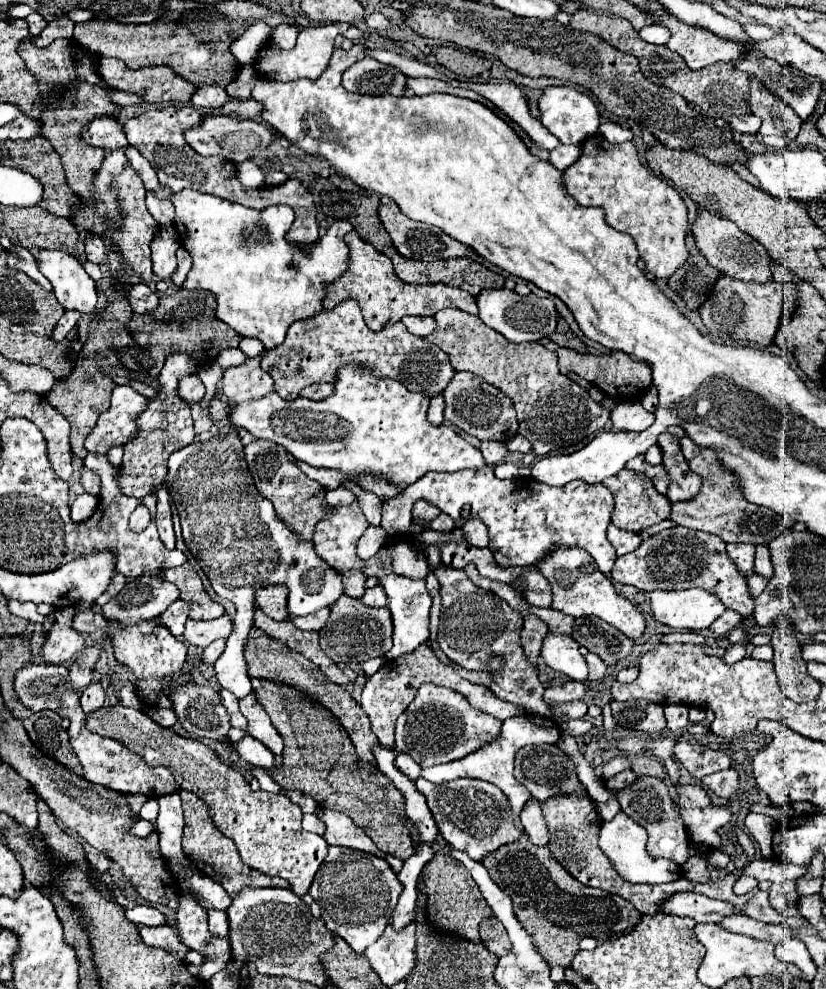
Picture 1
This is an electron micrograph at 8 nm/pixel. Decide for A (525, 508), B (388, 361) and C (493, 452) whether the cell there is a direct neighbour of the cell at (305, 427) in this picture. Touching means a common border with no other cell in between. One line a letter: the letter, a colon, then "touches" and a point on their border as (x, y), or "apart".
A: touches (444, 472)
B: touches (398, 382)
C: touches (482, 456)

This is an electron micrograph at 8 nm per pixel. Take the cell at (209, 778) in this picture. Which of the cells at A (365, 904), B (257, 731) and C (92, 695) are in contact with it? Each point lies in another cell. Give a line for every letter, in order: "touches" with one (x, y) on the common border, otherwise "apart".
A: touches (318, 869)
B: apart
C: touches (96, 709)

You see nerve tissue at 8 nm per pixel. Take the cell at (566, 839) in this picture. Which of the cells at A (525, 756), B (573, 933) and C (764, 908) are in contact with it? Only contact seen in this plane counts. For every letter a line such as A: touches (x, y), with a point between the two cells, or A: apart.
A: touches (563, 794)
B: touches (592, 886)
C: touches (747, 904)

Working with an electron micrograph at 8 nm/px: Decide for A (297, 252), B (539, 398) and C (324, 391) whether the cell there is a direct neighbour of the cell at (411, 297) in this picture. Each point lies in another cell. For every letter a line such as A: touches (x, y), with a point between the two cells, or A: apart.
A: touches (345, 270)
B: touches (457, 308)
C: apart

